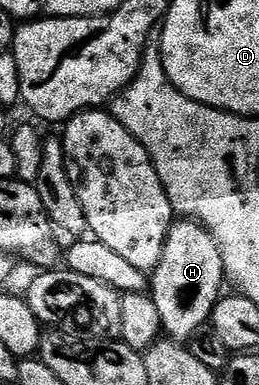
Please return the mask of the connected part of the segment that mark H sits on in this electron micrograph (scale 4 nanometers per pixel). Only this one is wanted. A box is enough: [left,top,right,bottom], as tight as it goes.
[149,219,223,342]

